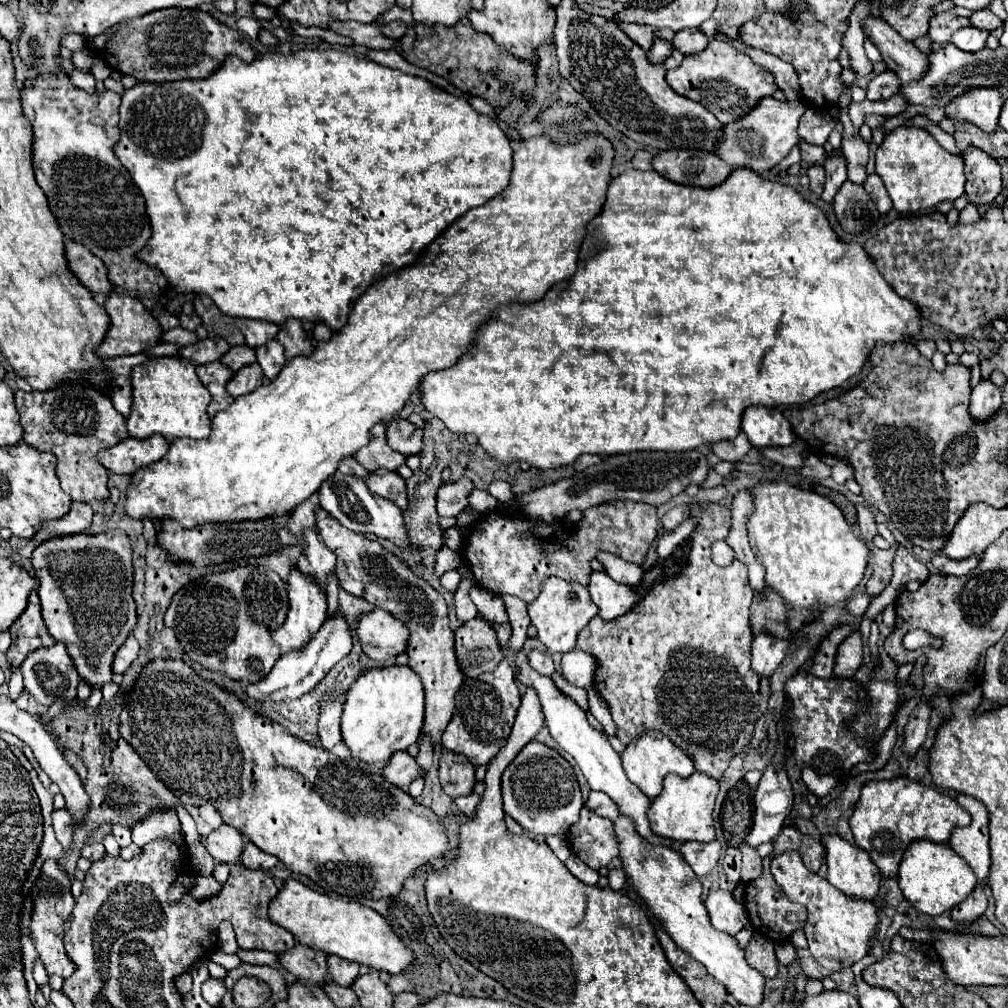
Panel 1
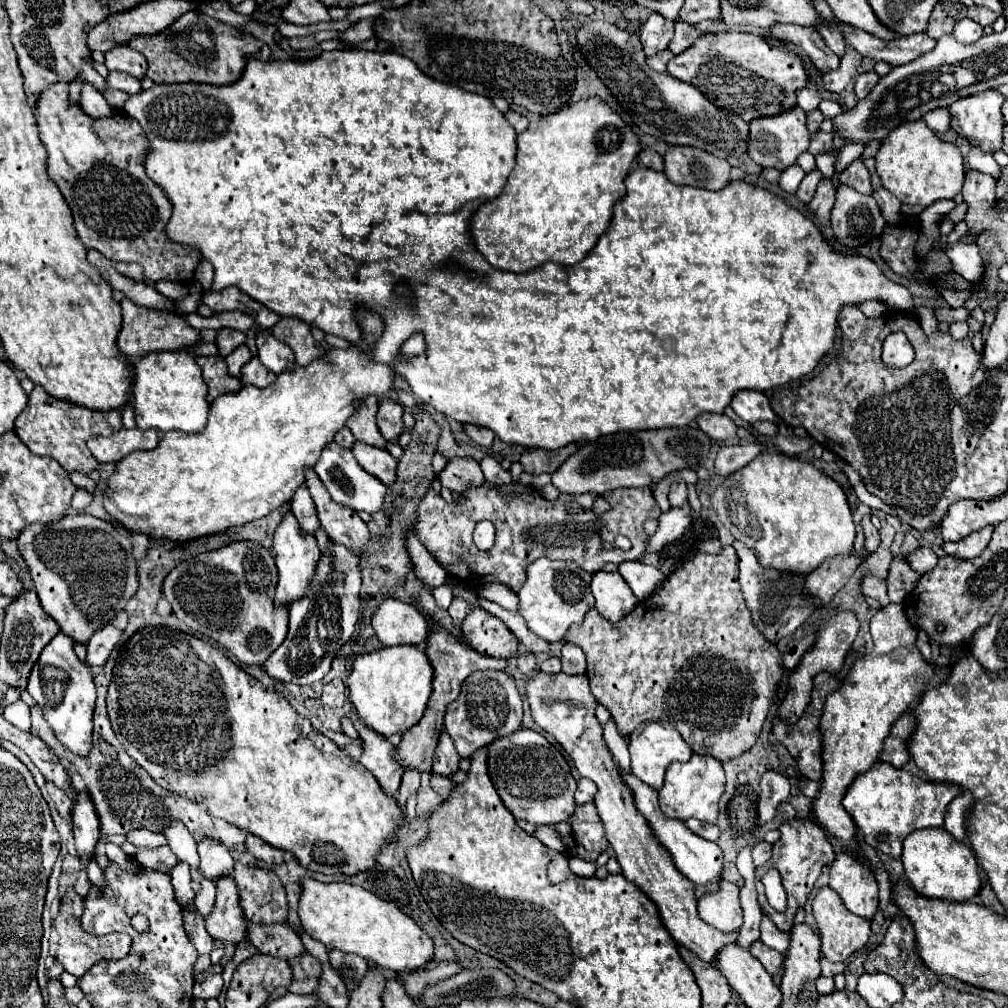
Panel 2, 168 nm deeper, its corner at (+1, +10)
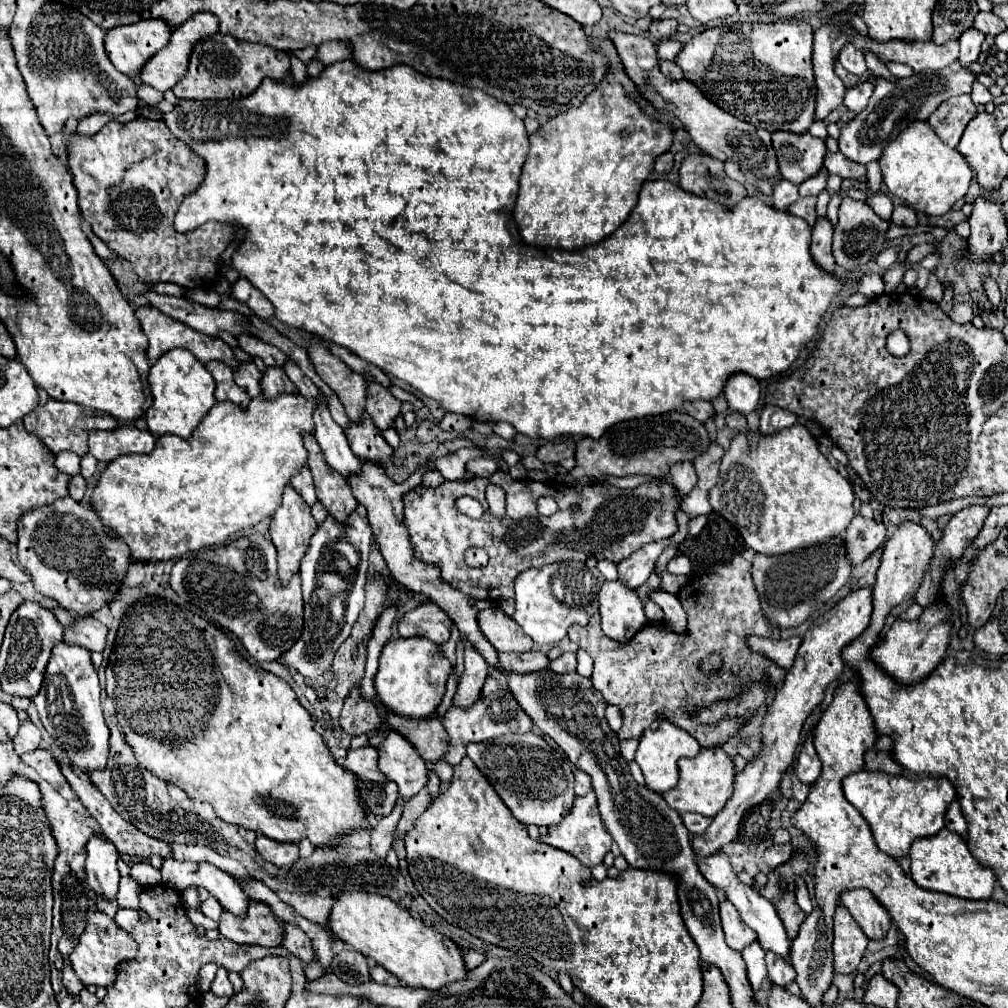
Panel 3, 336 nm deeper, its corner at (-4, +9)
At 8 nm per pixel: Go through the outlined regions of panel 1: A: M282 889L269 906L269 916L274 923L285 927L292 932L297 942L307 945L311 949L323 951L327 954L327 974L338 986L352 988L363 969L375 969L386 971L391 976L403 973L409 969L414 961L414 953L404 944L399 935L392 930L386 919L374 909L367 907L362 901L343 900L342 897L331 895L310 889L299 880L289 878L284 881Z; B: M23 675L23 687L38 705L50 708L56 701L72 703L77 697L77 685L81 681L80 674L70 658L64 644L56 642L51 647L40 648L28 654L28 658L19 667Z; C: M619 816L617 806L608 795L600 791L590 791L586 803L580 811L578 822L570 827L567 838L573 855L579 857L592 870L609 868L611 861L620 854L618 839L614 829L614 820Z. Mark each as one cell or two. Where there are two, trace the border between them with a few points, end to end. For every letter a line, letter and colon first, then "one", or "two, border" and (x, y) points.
A: two, border (327, 955), (336, 954), (344, 959), (352, 960), (362, 969)
B: one
C: two, border (583, 806), (596, 814), (606, 816), (613, 822)

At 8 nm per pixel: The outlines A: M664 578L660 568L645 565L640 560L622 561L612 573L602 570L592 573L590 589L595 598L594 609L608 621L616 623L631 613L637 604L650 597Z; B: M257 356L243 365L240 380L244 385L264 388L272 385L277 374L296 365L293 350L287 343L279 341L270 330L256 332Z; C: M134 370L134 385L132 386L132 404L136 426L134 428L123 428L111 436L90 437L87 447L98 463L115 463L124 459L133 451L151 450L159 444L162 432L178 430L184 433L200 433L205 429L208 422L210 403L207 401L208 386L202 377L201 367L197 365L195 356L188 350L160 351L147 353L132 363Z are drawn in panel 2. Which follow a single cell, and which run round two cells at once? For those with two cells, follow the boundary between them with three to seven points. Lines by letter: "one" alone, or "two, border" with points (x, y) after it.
A: two, border (617, 570), (628, 586), (639, 602)
B: two, border (256, 357), (266, 366), (276, 374)
C: two, border (136, 425), (142, 429), (153, 427), (161, 432)

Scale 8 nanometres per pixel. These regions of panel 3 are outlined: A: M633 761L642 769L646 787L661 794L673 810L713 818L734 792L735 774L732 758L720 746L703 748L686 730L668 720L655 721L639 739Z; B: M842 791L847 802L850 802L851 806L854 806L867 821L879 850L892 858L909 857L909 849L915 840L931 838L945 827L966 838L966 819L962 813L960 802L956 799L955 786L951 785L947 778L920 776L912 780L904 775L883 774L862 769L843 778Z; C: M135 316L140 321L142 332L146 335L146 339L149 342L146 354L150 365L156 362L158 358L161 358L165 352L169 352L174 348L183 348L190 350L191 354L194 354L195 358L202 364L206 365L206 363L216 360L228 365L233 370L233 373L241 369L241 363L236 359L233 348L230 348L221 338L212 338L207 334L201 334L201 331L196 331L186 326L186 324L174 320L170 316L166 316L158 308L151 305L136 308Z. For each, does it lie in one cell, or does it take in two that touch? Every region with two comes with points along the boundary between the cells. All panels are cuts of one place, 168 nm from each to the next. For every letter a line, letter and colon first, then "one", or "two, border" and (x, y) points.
A: two, border (701, 747), (695, 755), (684, 756), (677, 763), (677, 781), (662, 794)
B: two, border (955, 799), (945, 809), (943, 816), (944, 827)
C: one

